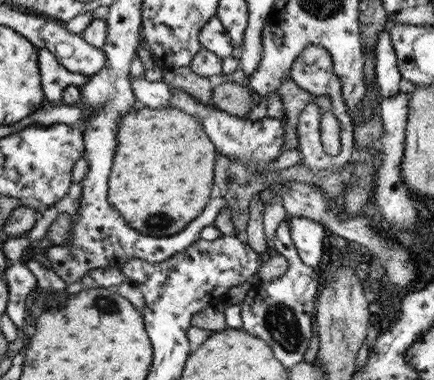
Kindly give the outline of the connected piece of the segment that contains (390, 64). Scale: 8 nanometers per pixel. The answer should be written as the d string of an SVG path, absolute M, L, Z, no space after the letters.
M389 26L379 34L375 44L375 76L381 88L381 99L393 98L401 90L401 73L391 44Z

